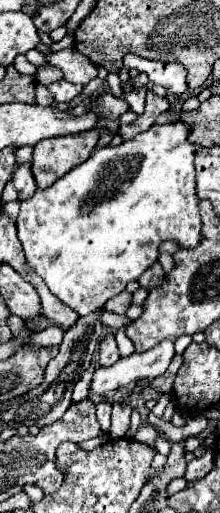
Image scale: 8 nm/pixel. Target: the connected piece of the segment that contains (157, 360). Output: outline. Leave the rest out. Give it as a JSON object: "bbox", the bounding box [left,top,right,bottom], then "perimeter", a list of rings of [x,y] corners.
{"bbox":[91,341,175,395],"perimeter":[[[161,341],[155,349],[147,353],[131,353],[127,357],[121,357],[115,365],[99,367],[93,373],[91,391],[97,395],[107,395],[109,391],[125,387],[129,383],[159,377],[161,373],[167,371],[173,355],[175,355],[173,343]]]}

